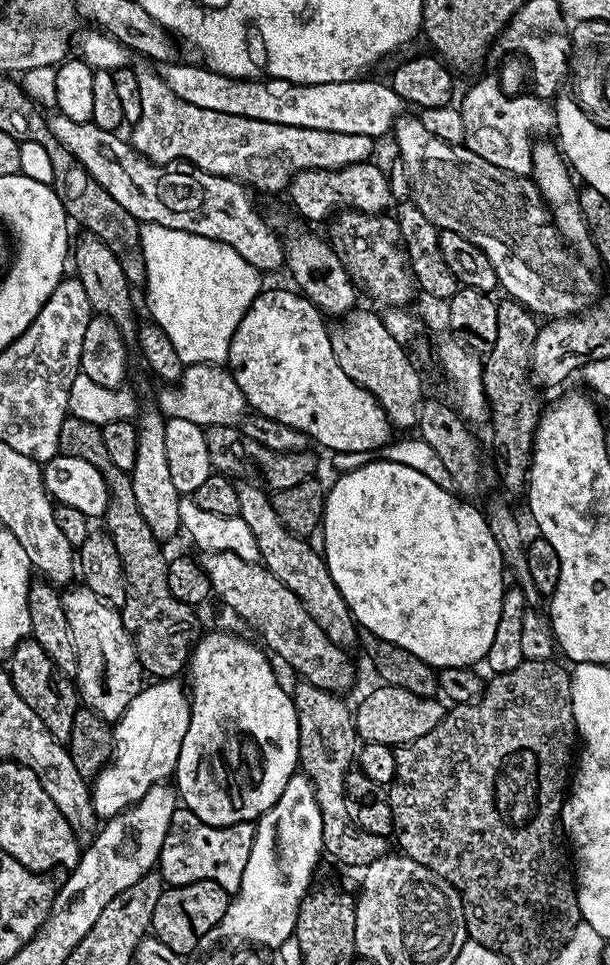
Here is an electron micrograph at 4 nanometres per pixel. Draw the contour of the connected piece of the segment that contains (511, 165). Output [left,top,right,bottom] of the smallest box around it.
[458,74,554,177]

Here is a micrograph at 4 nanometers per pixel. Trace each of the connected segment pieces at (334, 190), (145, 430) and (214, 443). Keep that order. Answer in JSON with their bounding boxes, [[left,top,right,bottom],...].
[[286,163,394,221],[131,406,182,542],[206,424,317,490]]

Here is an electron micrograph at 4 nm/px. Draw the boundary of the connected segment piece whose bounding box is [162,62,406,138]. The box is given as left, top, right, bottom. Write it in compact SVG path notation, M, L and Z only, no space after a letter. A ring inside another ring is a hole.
M165 63L162 68L164 81L178 98L206 110L245 116L251 120L274 122L282 126L298 126L312 130L326 130L340 134L362 134L379 138L393 131L406 105L392 88L391 83L369 78L325 84L295 84L285 80L236 80L218 74L199 63Z

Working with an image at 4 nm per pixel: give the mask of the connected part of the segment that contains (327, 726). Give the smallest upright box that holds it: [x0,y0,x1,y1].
[294,682,389,866]

